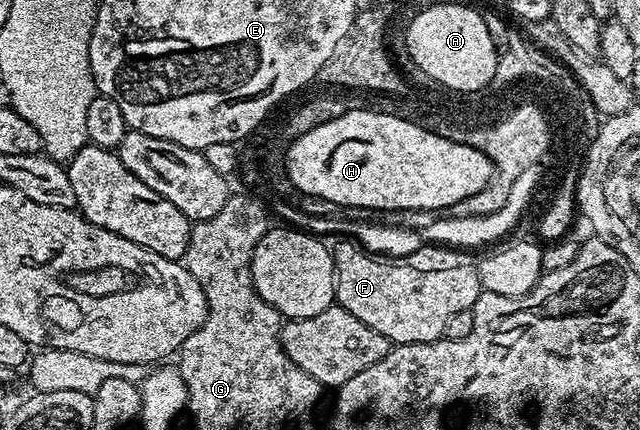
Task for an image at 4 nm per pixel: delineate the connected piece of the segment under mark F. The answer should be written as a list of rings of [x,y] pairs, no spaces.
[[[346,240],[333,246],[335,260],[335,302],[344,306],[357,320],[369,324],[373,332],[381,332],[393,344],[404,342],[438,342],[443,337],[445,320],[457,312],[465,312],[475,305],[481,292],[476,259],[459,250],[446,250],[443,244],[420,245],[418,250],[400,253],[400,258],[372,256],[362,246]]]

